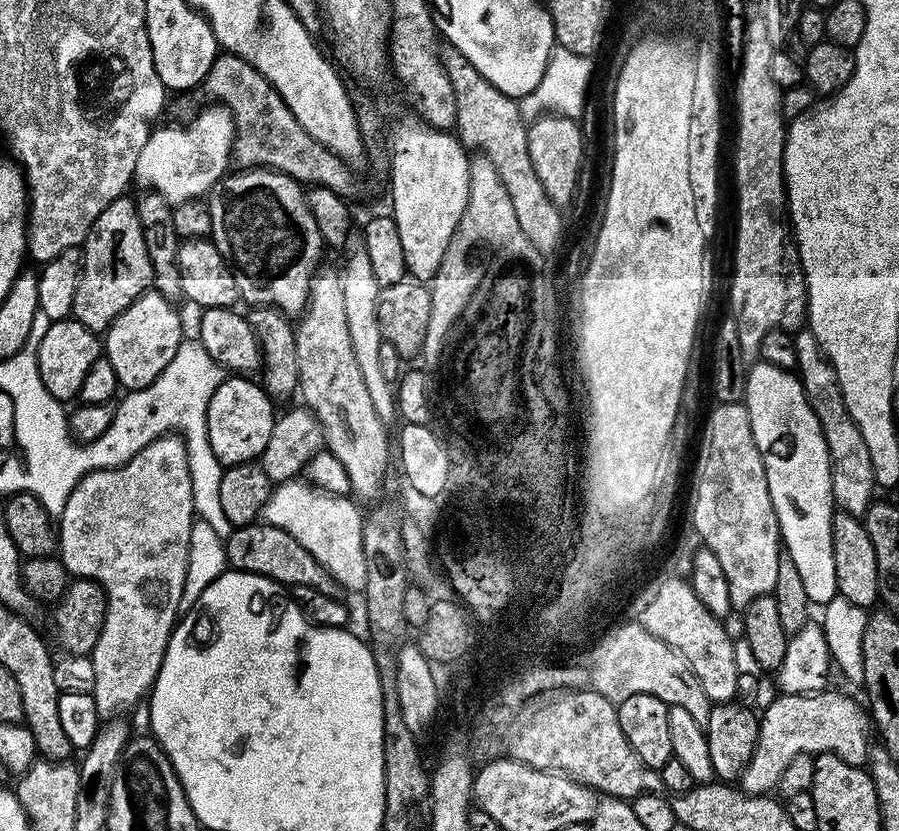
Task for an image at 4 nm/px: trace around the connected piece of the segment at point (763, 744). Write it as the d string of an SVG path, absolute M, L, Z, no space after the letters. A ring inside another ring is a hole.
M825 690L810 696L777 695L770 707L759 717L760 737L754 754L744 768L738 784L749 796L771 793L780 783L786 766L794 758L805 754L832 752L838 758L857 766L863 765L870 756L870 720L865 709L860 708L848 696Z

